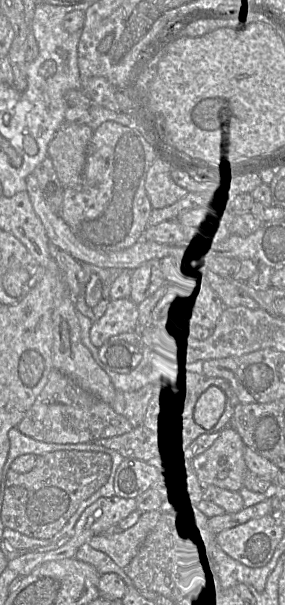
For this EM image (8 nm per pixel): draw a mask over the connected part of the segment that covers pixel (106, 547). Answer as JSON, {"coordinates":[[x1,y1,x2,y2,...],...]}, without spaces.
{"coordinates":[[160,511,142,512,136,524,127,530,112,535,97,535,88,543,94,549,107,554,119,567,125,568,160,520]]}

